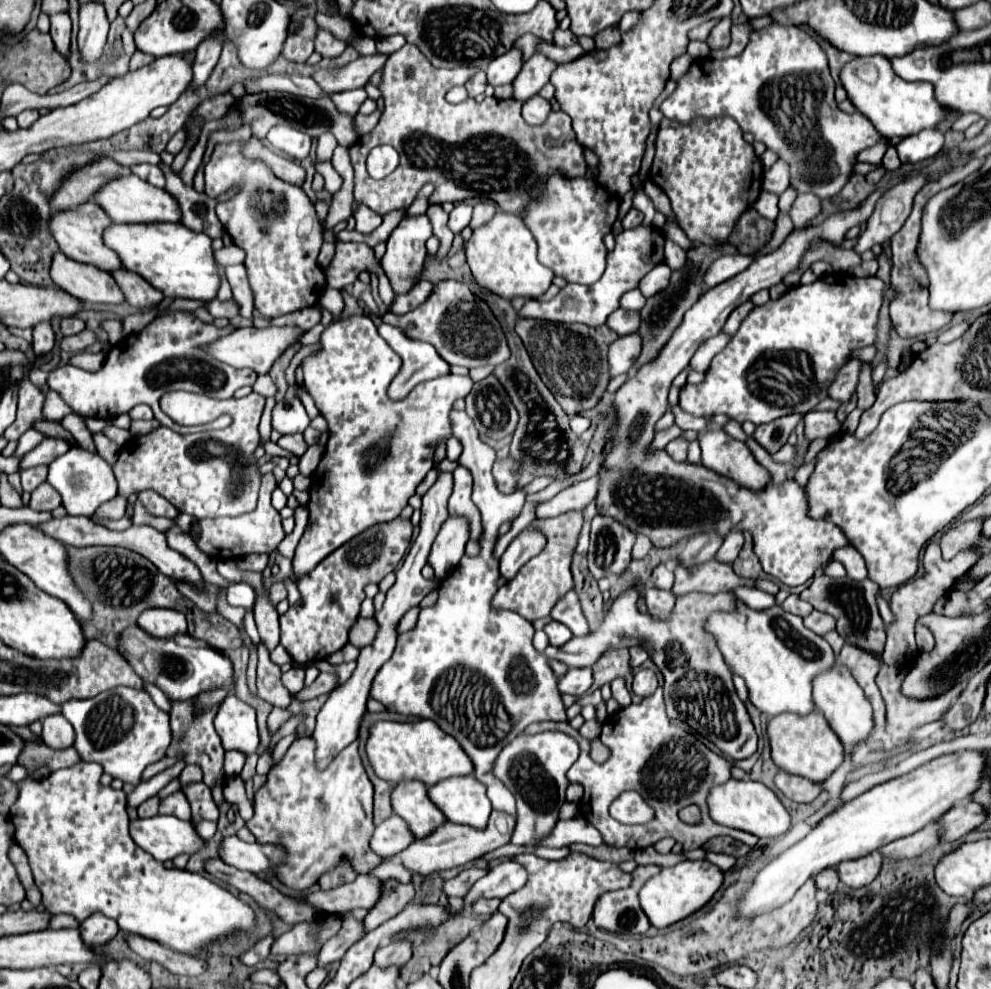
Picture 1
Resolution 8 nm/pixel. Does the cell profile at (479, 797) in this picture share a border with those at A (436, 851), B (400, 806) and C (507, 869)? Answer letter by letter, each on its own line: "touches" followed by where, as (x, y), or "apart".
A: touches (472, 825)
B: touches (436, 805)
C: apart

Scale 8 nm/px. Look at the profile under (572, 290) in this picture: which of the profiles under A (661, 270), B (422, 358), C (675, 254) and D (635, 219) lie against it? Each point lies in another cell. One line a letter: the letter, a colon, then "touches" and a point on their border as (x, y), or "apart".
A: touches (649, 271)
B: apart
C: touches (663, 250)
D: touches (632, 227)

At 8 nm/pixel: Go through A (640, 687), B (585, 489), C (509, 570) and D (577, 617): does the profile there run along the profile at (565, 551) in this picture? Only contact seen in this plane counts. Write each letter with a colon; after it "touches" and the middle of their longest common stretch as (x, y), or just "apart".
A: apart
B: touches (557, 515)
C: touches (537, 554)
D: touches (558, 599)

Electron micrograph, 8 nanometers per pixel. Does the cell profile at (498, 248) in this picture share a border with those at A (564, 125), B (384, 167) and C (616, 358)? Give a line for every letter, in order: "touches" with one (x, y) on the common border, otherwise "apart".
A: touches (510, 213)
B: apart
C: apart

